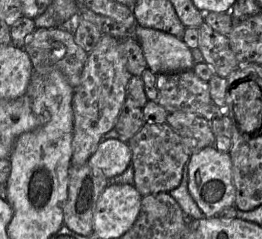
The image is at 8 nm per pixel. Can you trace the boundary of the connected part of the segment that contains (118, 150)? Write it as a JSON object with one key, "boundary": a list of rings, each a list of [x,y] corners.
{"boundary":[[[104,138],[87,163],[101,170],[107,178],[111,178],[131,166],[131,159],[131,149],[125,140]]]}

